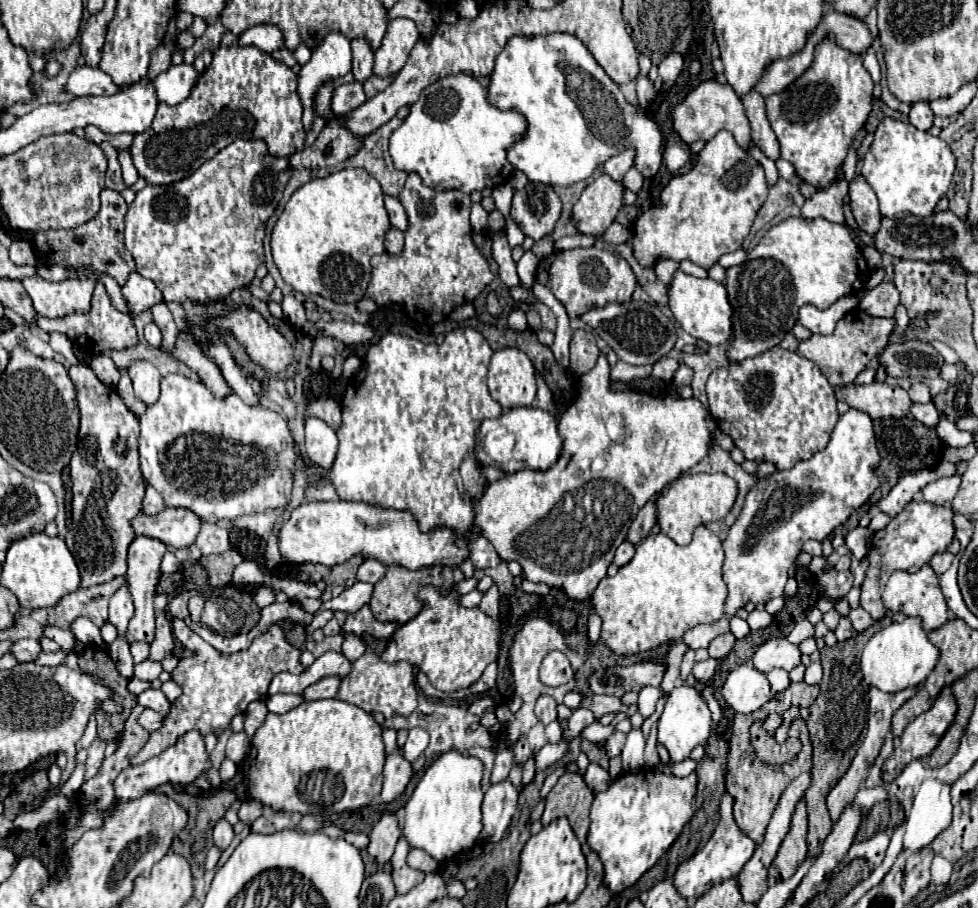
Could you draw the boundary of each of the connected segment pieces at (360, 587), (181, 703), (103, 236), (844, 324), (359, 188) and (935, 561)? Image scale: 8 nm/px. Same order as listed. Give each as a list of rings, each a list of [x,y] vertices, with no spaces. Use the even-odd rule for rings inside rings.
[[[354,582],[350,588],[346,588],[340,596],[328,600],[322,604],[322,610],[340,610],[346,614],[358,612],[362,606],[368,606],[372,600],[372,588],[374,584],[366,582]]]
[[[174,618],[172,626],[174,626],[174,636],[186,648],[190,648],[196,656],[180,662],[178,668],[172,672],[172,680],[182,686],[182,694],[178,700],[172,702],[170,714],[164,718],[164,726],[158,732],[150,734],[150,740],[146,742],[146,746],[130,760],[134,766],[144,764],[146,760],[164,752],[164,748],[170,748],[172,744],[176,744],[176,740],[180,740],[184,732],[198,730],[202,736],[206,734],[220,736],[230,726],[230,720],[236,714],[244,712],[250,702],[264,700],[268,696],[268,686],[276,674],[280,672],[302,674],[304,672],[304,666],[300,664],[302,652],[286,642],[284,632],[278,626],[268,628],[266,632],[262,632],[260,636],[252,640],[250,648],[236,652],[236,654],[222,654],[220,650],[212,648],[198,634],[194,634],[184,624],[184,620]]]
[[[102,190],[102,208],[100,212],[86,224],[74,228],[74,230],[48,230],[48,234],[44,232],[36,232],[34,234],[34,250],[38,254],[40,260],[44,260],[46,256],[46,246],[48,246],[48,264],[60,264],[66,268],[102,268],[106,274],[110,274],[118,284],[124,284],[124,280],[128,280],[128,272],[136,272],[136,264],[132,260],[132,254],[126,250],[124,246],[124,216],[128,212],[128,204],[124,202],[122,194],[116,190]]]
[[[856,308],[854,312],[850,310],[844,318],[840,318],[834,334],[812,334],[808,340],[802,340],[798,346],[798,354],[812,360],[832,386],[846,386],[852,384],[856,376],[872,362],[872,358],[882,352],[882,348],[888,344],[892,328],[894,318],[872,318],[862,308]]]
[[[344,168],[298,188],[270,240],[284,282],[296,292],[326,296],[334,302],[354,304],[364,298],[372,272],[370,258],[384,252],[384,234],[390,228],[382,196],[380,184],[364,168]]]
[[[940,552],[940,554],[934,554],[928,564],[932,566],[932,570],[934,570],[936,574],[944,574],[944,572],[950,568],[952,560],[954,560],[954,554],[950,554],[950,552]]]

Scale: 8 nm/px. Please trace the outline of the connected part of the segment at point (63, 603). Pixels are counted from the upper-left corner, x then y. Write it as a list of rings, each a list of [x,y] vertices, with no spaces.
[[[116,576],[116,580],[70,592],[68,596],[60,598],[56,606],[50,610],[48,624],[58,628],[70,628],[70,624],[76,618],[84,616],[90,618],[98,628],[102,628],[108,618],[108,600],[116,592],[116,588],[122,586],[124,586],[124,576]]]

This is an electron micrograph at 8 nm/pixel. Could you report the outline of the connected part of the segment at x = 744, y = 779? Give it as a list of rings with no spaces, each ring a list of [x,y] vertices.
[[[781,692],[774,696],[752,714],[736,714],[734,720],[732,720],[732,724],[730,724],[730,754],[728,754],[726,792],[734,798],[734,820],[736,820],[738,828],[746,836],[750,836],[756,844],[760,844],[760,840],[764,836],[766,824],[768,824],[768,820],[772,816],[772,810],[778,804],[778,798],[780,798],[782,790],[796,776],[800,776],[802,772],[808,772],[810,764],[812,764],[812,748],[810,748],[810,744],[804,744],[802,752],[794,760],[786,762],[781,768],[763,763],[754,756],[754,750],[750,750],[750,734],[748,734],[750,724],[756,719],[765,719],[772,713],[780,713],[783,693]]]

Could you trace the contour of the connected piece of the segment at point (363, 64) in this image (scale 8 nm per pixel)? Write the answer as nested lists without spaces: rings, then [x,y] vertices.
[[[352,40],[352,74],[358,82],[366,82],[372,76],[372,62],[374,62],[374,52],[364,40]]]

